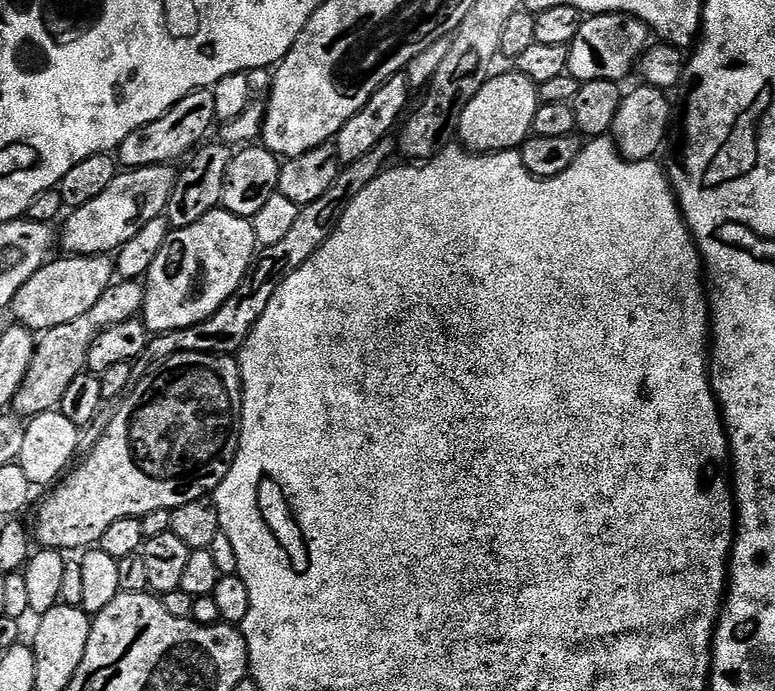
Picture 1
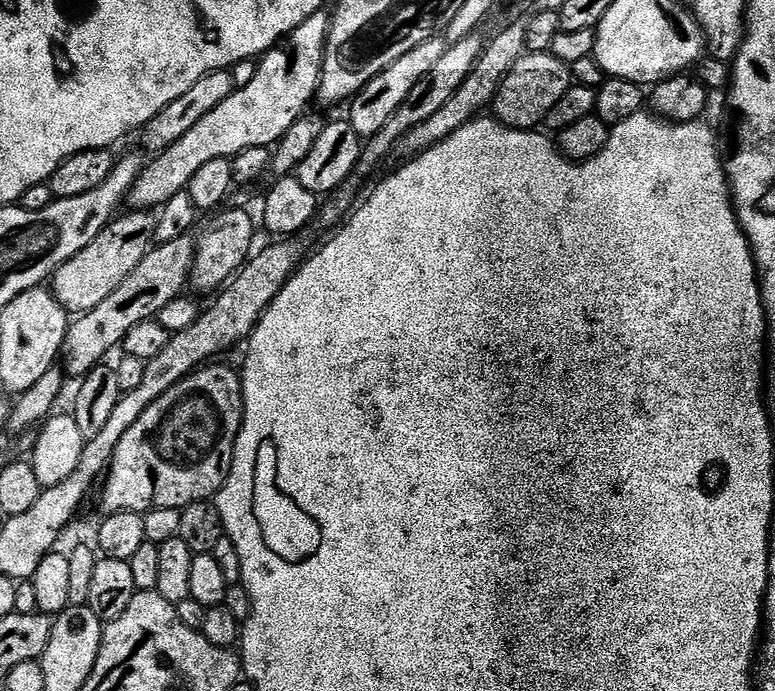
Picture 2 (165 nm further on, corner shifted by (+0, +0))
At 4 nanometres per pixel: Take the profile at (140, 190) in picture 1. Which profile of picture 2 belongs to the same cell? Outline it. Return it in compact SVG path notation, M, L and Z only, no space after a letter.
M325 11L316 12L308 16L300 23L286 39L283 46L277 46L264 54L257 63L256 74L246 86L232 92L230 98L224 99L202 122L193 126L187 134L182 134L174 146L170 146L164 152L157 152L152 160L143 165L140 176L134 182L134 186L128 192L126 204L132 210L159 210L163 208L174 194L187 189L190 178L198 174L198 169L206 166L206 162L214 162L214 158L235 158L242 150L251 148L268 148L282 139L286 130L294 126L294 122L305 115L304 106L317 95L319 91L321 66L324 64L325 42L328 40L328 30L331 24L329 15Z

